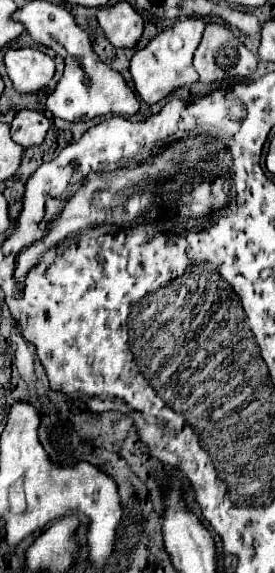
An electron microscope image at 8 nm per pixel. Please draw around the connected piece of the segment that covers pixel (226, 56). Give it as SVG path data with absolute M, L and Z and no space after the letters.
M209 23L203 39L195 51L195 59L193 65L199 73L199 81L201 83L213 83L213 81L235 81L235 79L245 79L249 77L255 69L257 69L259 57L255 53L251 53L243 41L223 23Z

